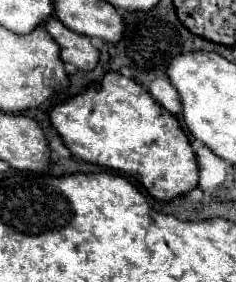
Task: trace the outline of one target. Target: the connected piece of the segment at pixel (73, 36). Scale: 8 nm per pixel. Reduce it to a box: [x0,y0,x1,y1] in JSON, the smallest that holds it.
[44,17,100,71]

